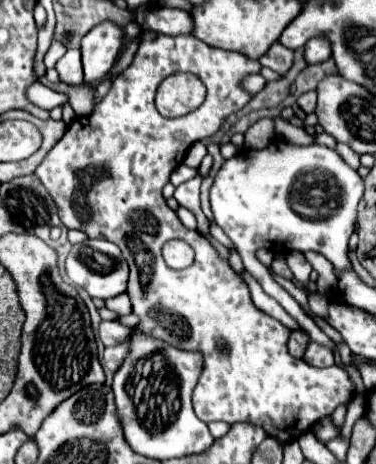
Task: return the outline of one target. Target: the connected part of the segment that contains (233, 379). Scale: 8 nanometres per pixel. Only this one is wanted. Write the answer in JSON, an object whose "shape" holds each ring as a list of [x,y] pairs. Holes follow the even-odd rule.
{"shape":[[[147,29],[141,33],[141,43],[131,65],[113,81],[109,93],[101,99],[99,105],[95,105],[87,119],[73,119],[59,143],[53,145],[53,149],[49,149],[49,153],[43,157],[35,169],[35,175],[51,193],[59,209],[59,217],[67,229],[79,229],[87,233],[87,237],[107,239],[115,243],[125,255],[125,261],[131,269],[127,295],[131,299],[133,315],[139,317],[139,325],[131,329],[131,335],[135,331],[143,331],[145,335],[161,339],[177,349],[199,351],[203,355],[203,373],[193,391],[193,409],[197,417],[205,423],[225,421],[229,425],[247,421],[263,427],[265,433],[279,443],[289,443],[307,433],[307,429],[311,429],[317,419],[331,415],[337,405],[349,403],[353,383],[337,365],[319,369],[305,363],[303,359],[289,355],[287,339],[291,329],[253,305],[249,287],[243,277],[199,231],[193,231],[197,229],[195,215],[185,207],[179,207],[175,213],[163,197],[163,187],[169,183],[171,171],[183,163],[189,147],[195,141],[211,137],[227,115],[243,109],[243,105],[251,99],[251,95],[247,95],[239,83],[245,75],[259,73],[259,69],[259,61],[245,59],[245,55],[237,51],[209,47],[199,39],[193,39],[193,35],[171,37]],[[179,71],[195,73],[205,83],[207,97],[193,113],[183,115],[181,119],[165,119],[155,109],[155,91],[163,77]],[[169,239],[185,239],[193,247],[195,261],[191,267],[181,271],[167,267],[161,257],[161,247]]]}

